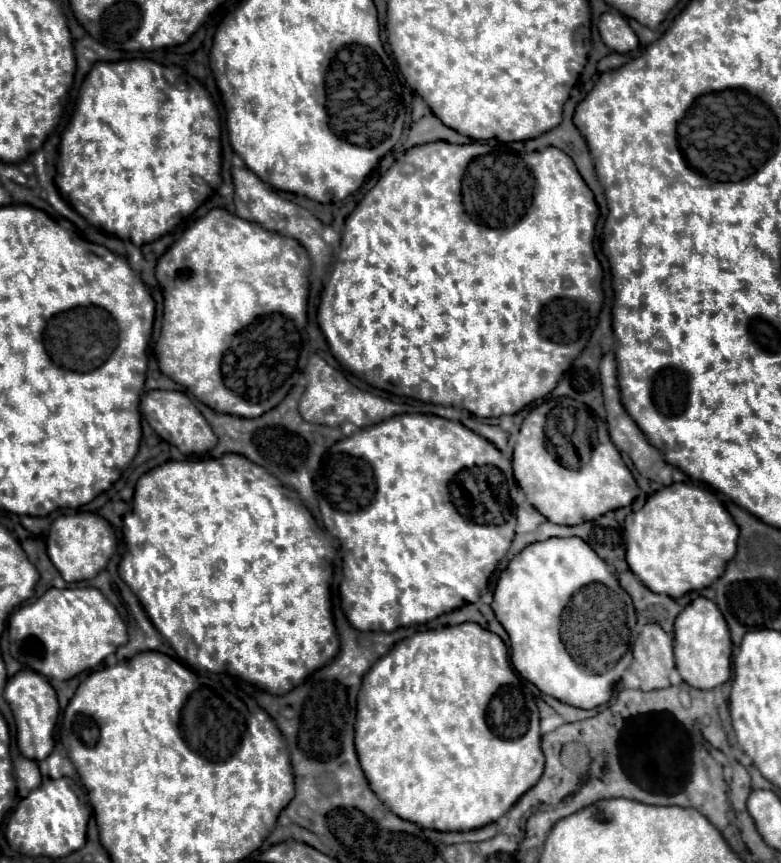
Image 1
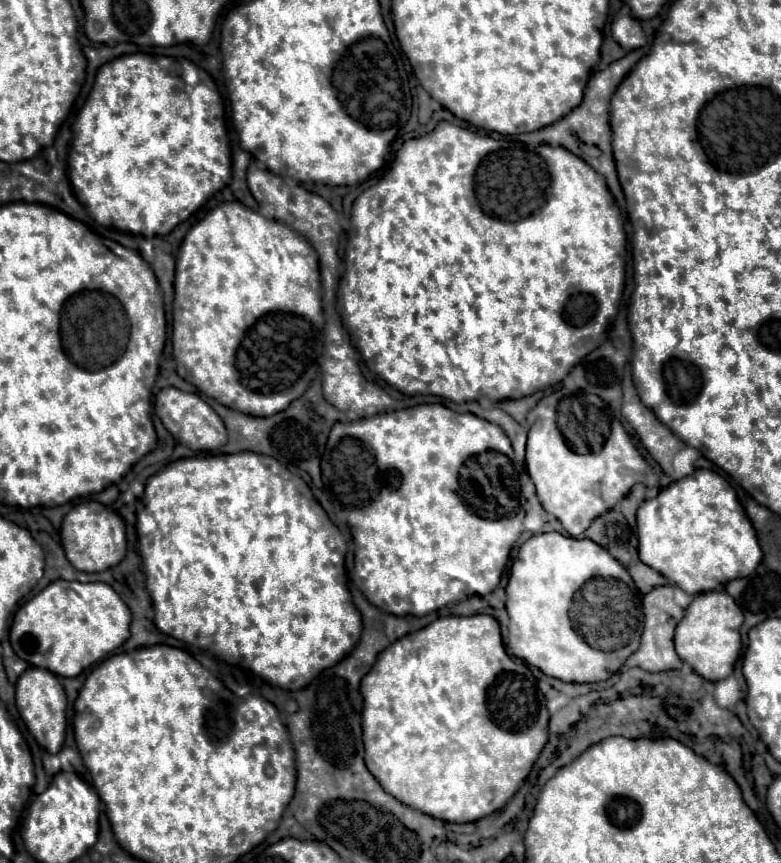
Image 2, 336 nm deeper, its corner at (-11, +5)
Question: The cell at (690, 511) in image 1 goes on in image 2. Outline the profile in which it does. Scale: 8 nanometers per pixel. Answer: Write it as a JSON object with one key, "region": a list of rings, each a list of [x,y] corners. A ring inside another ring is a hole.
{"region":[[[695,470],[695,474],[669,484],[655,498],[645,500],[637,510],[637,526],[641,562],[657,570],[687,594],[717,590],[729,580],[749,576],[761,560],[761,548],[757,544],[755,530],[745,516],[733,486],[713,470]]]}

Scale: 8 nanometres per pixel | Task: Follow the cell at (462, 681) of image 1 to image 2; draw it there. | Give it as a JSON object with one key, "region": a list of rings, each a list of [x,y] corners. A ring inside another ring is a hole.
{"region":[[[475,614],[475,616],[441,616],[431,622],[429,626],[403,636],[401,640],[387,646],[379,656],[373,668],[363,676],[361,680],[361,696],[365,702],[363,708],[363,742],[365,748],[364,761],[367,770],[379,780],[383,790],[387,790],[391,796],[395,796],[399,802],[407,804],[413,810],[419,810],[423,814],[429,814],[433,818],[465,824],[465,822],[477,822],[485,818],[485,814],[493,814],[495,810],[503,808],[513,794],[521,788],[523,780],[531,772],[535,760],[539,758],[545,742],[547,742],[547,724],[549,724],[549,712],[545,708],[545,700],[539,700],[537,696],[537,682],[527,668],[527,664],[515,664],[501,640],[499,622],[493,616],[487,614]]]}

